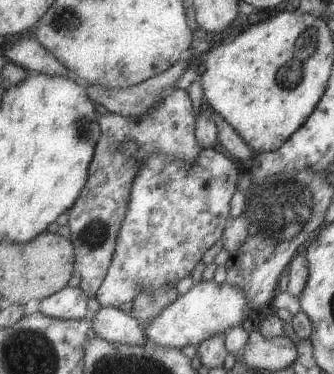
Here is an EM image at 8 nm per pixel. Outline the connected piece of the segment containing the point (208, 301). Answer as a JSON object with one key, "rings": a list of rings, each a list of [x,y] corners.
{"rings":[[[202,280],[184,295],[179,295],[172,304],[169,304],[161,313],[156,315],[147,325],[144,326],[146,336],[149,338],[149,344],[154,342],[156,345],[174,347],[182,350],[186,345],[198,346],[207,338],[222,335],[228,329],[242,325],[252,313],[253,310],[249,307],[246,293],[242,288],[226,282],[218,284],[214,280]]]}

